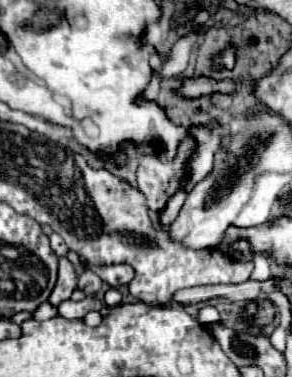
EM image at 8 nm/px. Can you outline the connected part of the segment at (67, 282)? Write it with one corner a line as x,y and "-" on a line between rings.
59,257
59,279
57,285
49,297
51,305
59,305
71,297
71,293
77,287
77,275
73,269
73,263
67,257

